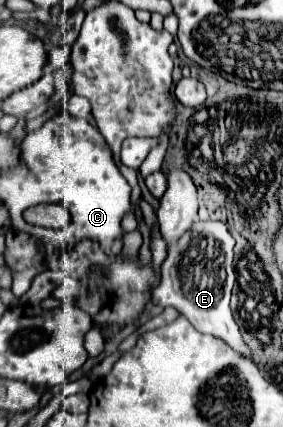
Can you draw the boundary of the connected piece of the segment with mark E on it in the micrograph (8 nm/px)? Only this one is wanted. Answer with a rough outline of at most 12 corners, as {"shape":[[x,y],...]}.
{"shape":[[194,222],[152,302],[252,360],[230,310],[234,238]]}

